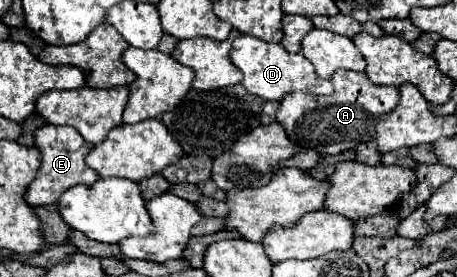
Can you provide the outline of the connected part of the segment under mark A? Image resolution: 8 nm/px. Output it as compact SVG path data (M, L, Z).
M340 69L332 75L332 83L334 93L326 99L326 105L320 107L320 101L316 103L316 97L308 97L308 93L288 93L280 99L280 109L276 111L276 121L288 131L288 139L320 155L336 155L344 149L354 149L358 143L372 141L376 121L392 111L400 99L398 87L374 85L364 73L356 71Z

